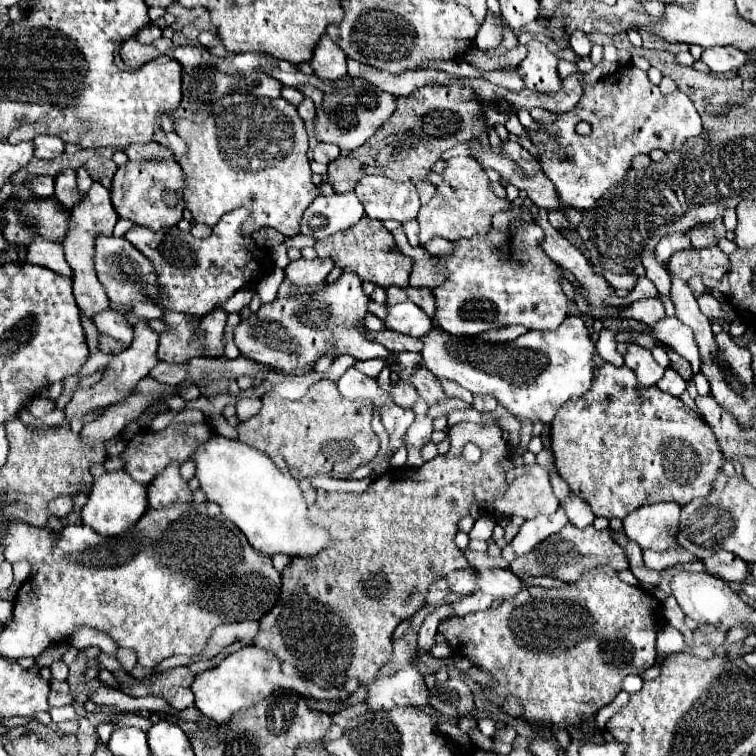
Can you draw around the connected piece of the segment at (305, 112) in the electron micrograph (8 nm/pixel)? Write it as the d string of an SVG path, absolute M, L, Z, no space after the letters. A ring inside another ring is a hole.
M305 98L299 106L297 106L297 110L299 110L299 116L307 122L307 124L313 124L313 114L315 114L315 104L313 104L313 100L311 98Z

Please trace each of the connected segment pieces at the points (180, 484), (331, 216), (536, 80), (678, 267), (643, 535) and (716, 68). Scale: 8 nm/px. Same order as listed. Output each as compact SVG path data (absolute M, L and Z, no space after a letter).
M171 462L155 480L153 484L147 486L147 496L149 496L149 506L151 508L161 508L171 502L183 504L183 502L193 502L193 492L187 484L187 480L179 474L179 462Z
M355 192L317 196L303 214L301 234L321 240L353 226L363 214L363 206Z
M529 40L525 46L529 52L517 68L525 86L537 92L557 92L561 88L561 80L557 76L557 56L539 40Z
M717 246L713 248L687 248L675 252L669 260L669 270L683 280L691 276L723 278L729 270L729 258Z
M661 502L641 506L623 520L625 534L641 546L641 550L667 550L677 548L677 524L681 506L675 502Z
M717 46L717 48L709 48L709 50L703 50L703 56L701 56L701 60L711 68L711 72L715 72L715 74L725 74L725 72L729 72L729 70L737 70L737 68L741 68L743 66L743 62L745 62L745 58L747 58L747 54L745 52L741 52L741 50L737 50L737 48L733 48L733 46Z

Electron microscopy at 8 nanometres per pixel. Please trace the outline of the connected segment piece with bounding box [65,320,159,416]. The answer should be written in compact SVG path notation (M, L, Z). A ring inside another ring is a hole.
M139 320L139 322L133 326L133 330L135 330L133 344L131 344L125 352L121 352L121 354L117 354L117 356L111 356L103 378L101 378L95 386L91 386L91 388L81 388L81 390L77 390L77 392L73 394L71 402L65 406L65 416L87 414L91 408L97 408L97 406L107 408L107 406L119 404L121 400L125 400L127 396L131 396L131 394L135 392L137 384L139 384L139 382L149 374L149 370L159 362L159 360L155 358L155 350L157 350L157 340L159 340L159 336L147 326L145 320Z

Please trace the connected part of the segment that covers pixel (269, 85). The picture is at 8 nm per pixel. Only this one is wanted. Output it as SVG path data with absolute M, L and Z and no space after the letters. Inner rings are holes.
M267 76L267 80L263 80L261 84L257 84L253 92L255 92L257 96L267 96L267 98L277 98L277 96L281 94L281 82L277 82L275 78L269 78L269 76Z

